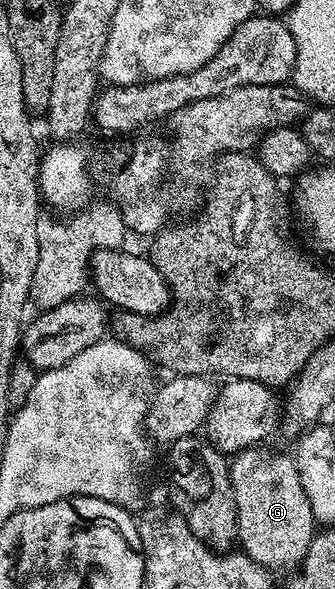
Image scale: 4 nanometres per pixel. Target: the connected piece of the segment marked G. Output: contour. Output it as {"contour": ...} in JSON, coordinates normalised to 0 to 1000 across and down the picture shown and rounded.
{"contour":[[[749,761],[707,769],[690,779],[693,827],[704,842],[704,912],[710,927],[725,939],[740,942],[776,961],[806,969],[833,968],[881,969],[919,942],[919,932],[934,913],[949,905],[949,888],[937,869],[925,869],[925,849],[913,849],[913,829],[901,829],[901,808],[890,808],[884,779],[869,769],[809,771],[788,761]]]}

